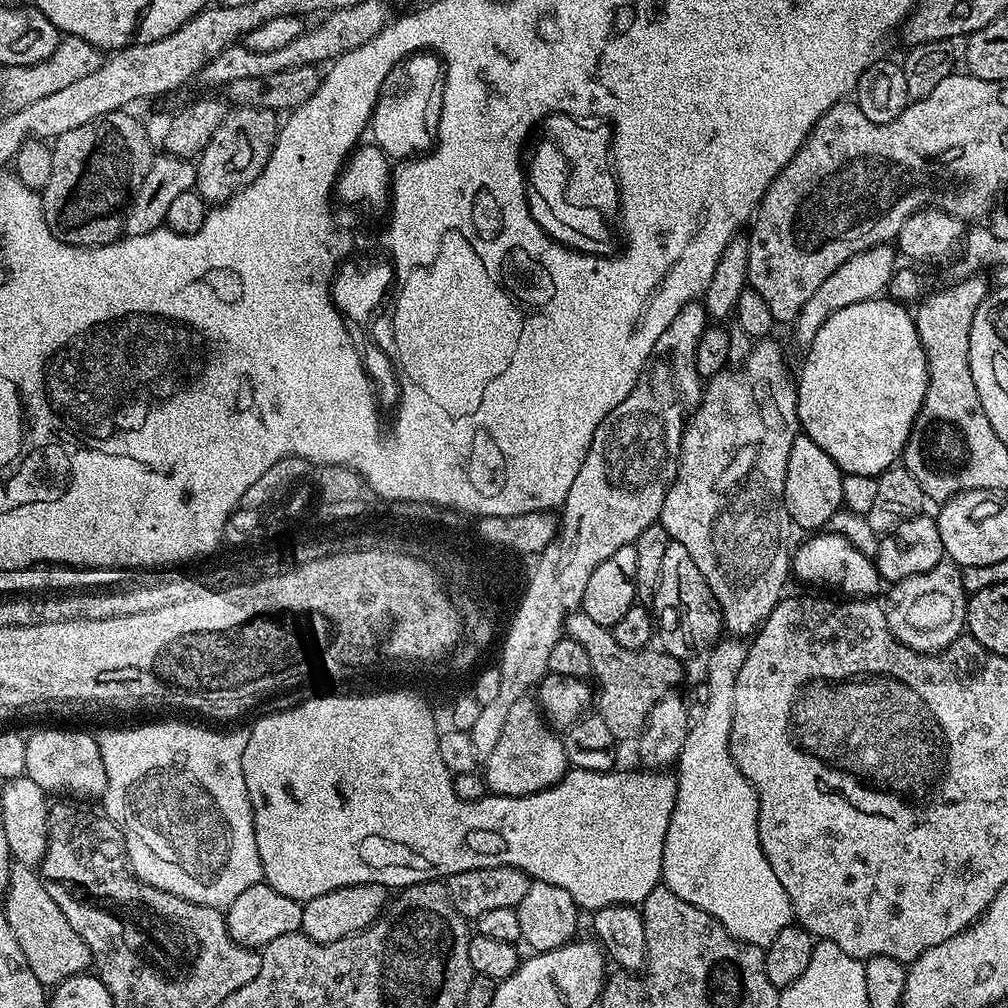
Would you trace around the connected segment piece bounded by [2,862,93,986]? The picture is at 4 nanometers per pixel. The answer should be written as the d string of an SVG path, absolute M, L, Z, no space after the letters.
M13 863L3 896L2 910L6 914L6 922L10 922L10 930L14 930L14 938L18 938L18 946L22 946L22 954L26 954L26 962L30 962L30 970L34 970L34 978L38 978L38 982L55 986L66 978L87 973L93 967L91 950L86 942L82 942L78 930L66 922L66 914L58 910L58 902L46 894L36 868Z

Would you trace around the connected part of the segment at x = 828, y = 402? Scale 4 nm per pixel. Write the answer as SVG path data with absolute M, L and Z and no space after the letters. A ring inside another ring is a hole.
M891 298L846 306L822 322L803 356L804 365L796 384L796 405L803 435L818 442L841 473L877 477L893 467L901 459L928 385L928 363L913 313Z

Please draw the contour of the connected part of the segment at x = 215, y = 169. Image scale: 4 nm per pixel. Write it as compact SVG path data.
M233 107L226 118L222 118L222 126L214 130L214 138L210 138L210 142L195 161L195 191L209 205L219 206L249 188L258 178L258 174L262 174L274 150L277 131L278 116L270 109Z

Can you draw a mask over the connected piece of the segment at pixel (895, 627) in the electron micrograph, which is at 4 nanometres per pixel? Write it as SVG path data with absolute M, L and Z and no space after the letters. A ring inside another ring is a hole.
M941 562L934 570L914 574L891 585L888 600L883 601L890 630L898 642L916 652L935 654L950 646L966 628L969 593L965 591L961 569L951 562Z

